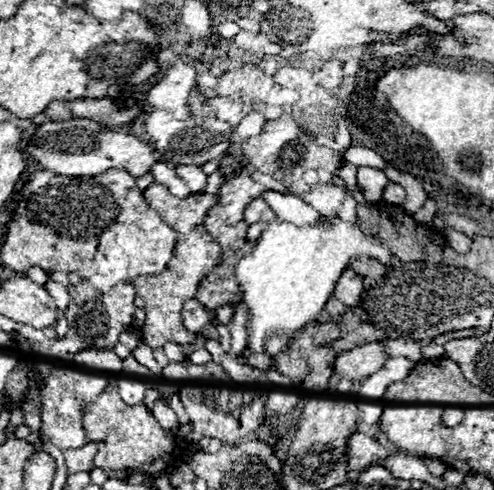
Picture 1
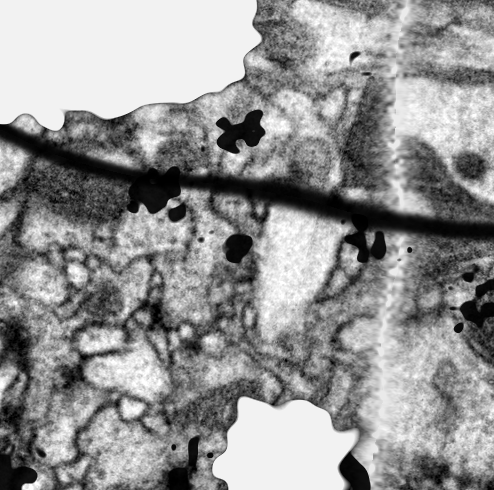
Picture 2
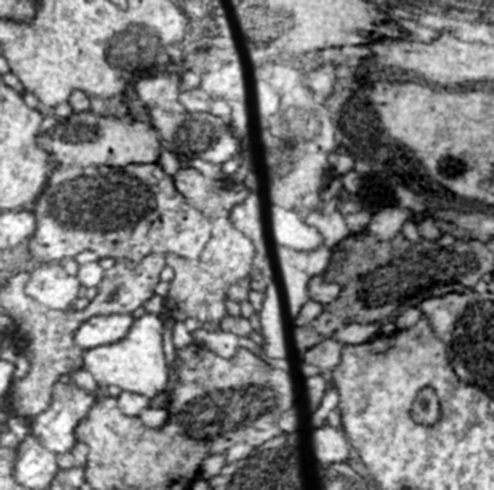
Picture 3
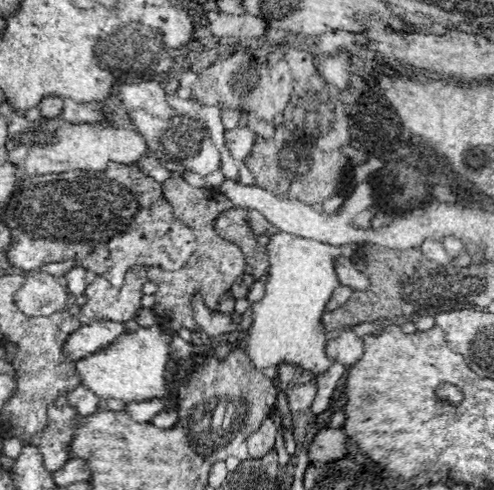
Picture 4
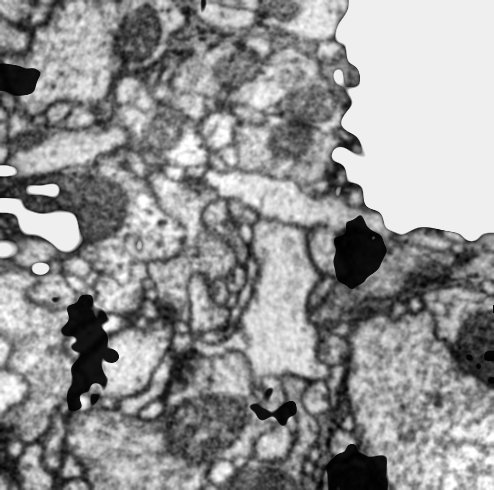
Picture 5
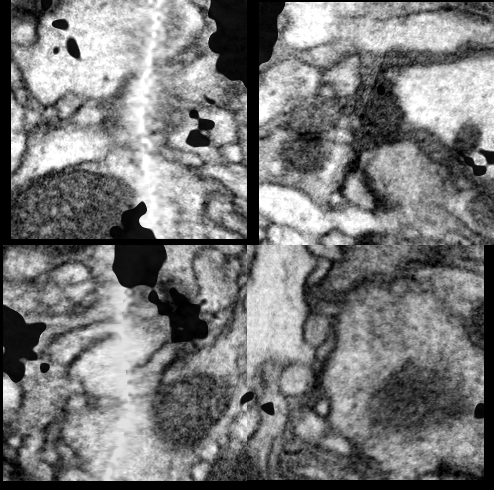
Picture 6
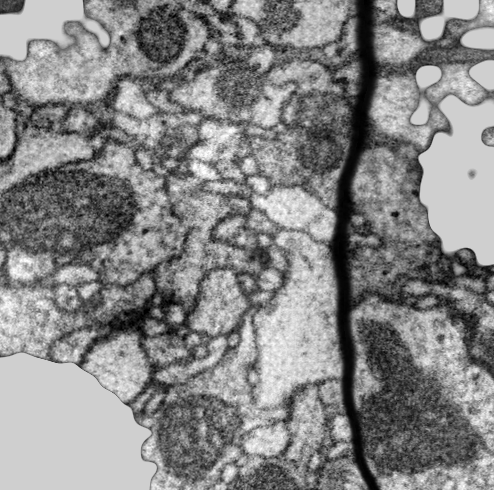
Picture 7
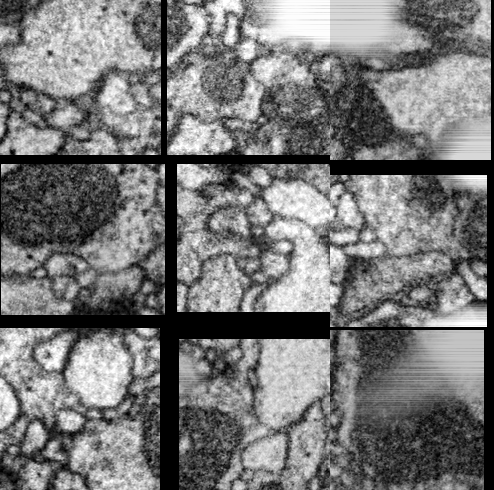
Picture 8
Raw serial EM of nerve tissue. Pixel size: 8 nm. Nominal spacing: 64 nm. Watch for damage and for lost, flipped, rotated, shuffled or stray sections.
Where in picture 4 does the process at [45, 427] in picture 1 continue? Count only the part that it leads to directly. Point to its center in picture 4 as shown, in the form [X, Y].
[52, 442]

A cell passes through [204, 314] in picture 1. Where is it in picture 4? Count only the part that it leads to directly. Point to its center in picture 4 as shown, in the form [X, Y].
[240, 288]

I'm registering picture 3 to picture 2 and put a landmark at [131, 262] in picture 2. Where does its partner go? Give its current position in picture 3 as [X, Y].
[146, 258]

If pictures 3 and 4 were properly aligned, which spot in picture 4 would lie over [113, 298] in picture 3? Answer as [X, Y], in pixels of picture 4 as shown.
[101, 309]

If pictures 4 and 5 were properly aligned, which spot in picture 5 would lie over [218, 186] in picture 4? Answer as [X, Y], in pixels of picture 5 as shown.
[203, 174]

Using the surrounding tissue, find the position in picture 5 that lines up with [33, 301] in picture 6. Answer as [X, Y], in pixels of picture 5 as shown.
[45, 292]

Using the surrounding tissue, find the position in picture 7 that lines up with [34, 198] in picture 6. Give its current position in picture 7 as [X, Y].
[29, 196]

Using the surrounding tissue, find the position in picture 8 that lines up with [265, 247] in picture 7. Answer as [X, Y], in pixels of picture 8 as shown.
[262, 233]

